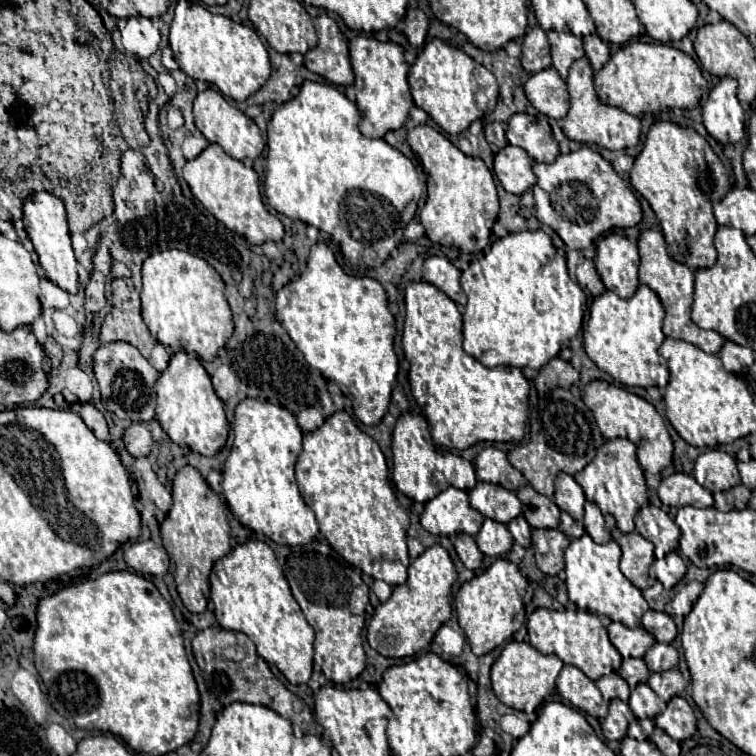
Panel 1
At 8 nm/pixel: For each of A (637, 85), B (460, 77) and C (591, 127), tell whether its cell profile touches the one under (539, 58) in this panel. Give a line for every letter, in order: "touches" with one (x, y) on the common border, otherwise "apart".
A: apart
B: apart
C: apart

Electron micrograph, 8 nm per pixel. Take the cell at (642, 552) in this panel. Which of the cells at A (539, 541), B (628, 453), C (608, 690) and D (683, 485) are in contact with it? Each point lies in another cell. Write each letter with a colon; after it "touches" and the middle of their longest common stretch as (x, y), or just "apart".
A: apart
B: touches (624, 532)
C: apart
D: apart

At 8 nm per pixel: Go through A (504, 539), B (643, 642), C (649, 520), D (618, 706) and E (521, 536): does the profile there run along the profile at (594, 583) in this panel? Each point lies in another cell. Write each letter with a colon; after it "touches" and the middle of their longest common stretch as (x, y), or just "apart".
A: apart
B: touches (623, 623)
C: apart
D: apart
E: apart

